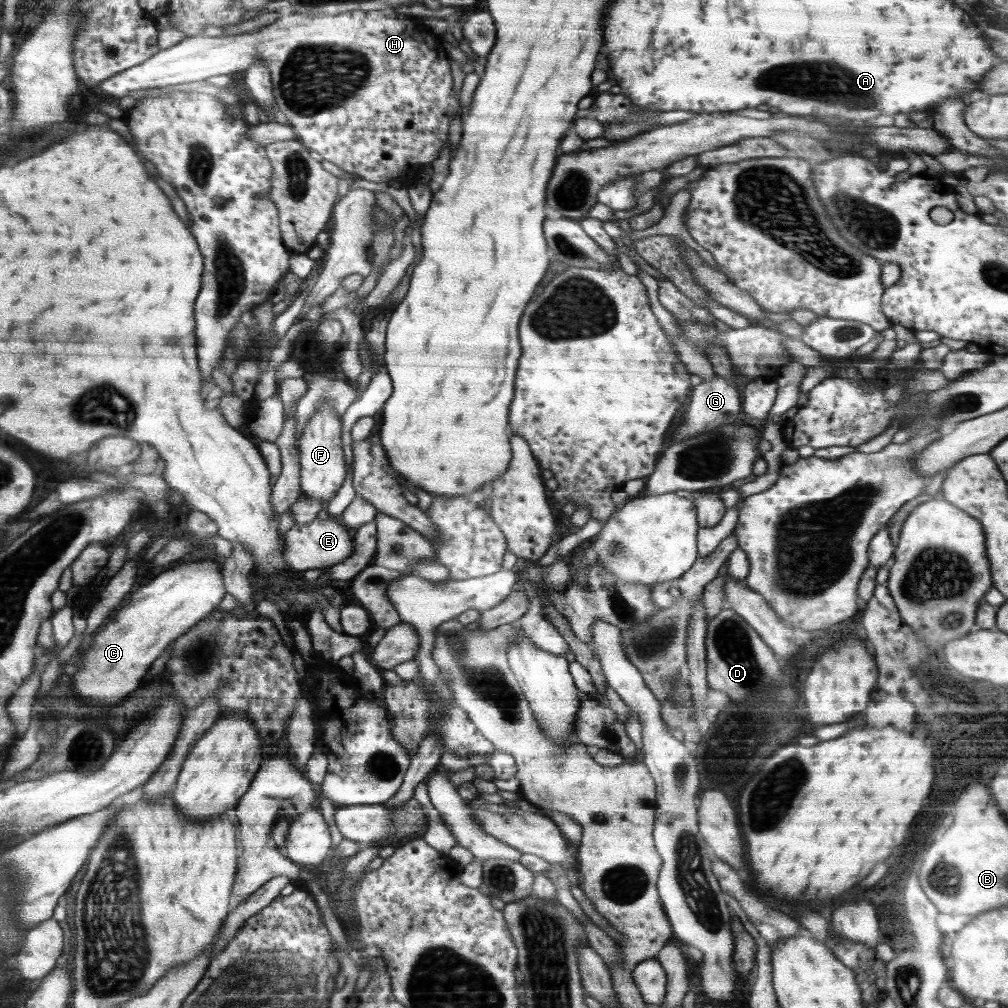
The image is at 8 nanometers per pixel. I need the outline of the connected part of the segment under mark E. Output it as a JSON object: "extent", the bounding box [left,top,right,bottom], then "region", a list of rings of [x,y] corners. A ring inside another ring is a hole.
{"extent":[283,516,353,571],"region":[[[329,516],[322,520],[316,517],[306,525],[295,525],[285,533],[285,549],[283,557],[292,571],[306,571],[314,568],[333,565],[345,559],[353,549],[353,534],[341,520]]]}

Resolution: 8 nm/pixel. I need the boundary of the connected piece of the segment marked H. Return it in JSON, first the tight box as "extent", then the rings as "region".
{"extent":[96,8,462,186],"region":[[[393,8],[368,12],[354,10],[314,18],[293,12],[250,33],[225,34],[216,38],[204,34],[186,36],[176,45],[160,49],[142,64],[107,78],[97,87],[102,89],[96,90],[100,90],[100,94],[116,92],[116,96],[126,96],[130,91],[198,82],[222,74],[233,75],[262,61],[271,72],[276,110],[286,116],[297,140],[304,146],[360,179],[370,182],[396,180],[410,186],[418,175],[415,177],[408,172],[418,172],[438,158],[440,148],[448,140],[450,122],[462,115],[458,93],[452,88],[450,64],[441,36],[430,34],[430,42],[426,42],[420,21],[416,17],[412,20],[412,17],[396,14]]]}

